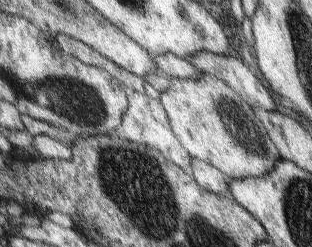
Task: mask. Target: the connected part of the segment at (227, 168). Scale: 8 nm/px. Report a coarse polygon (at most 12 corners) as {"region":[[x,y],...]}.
{"region":[[219,77],[169,81],[169,125],[227,178],[280,160],[246,97]]}

